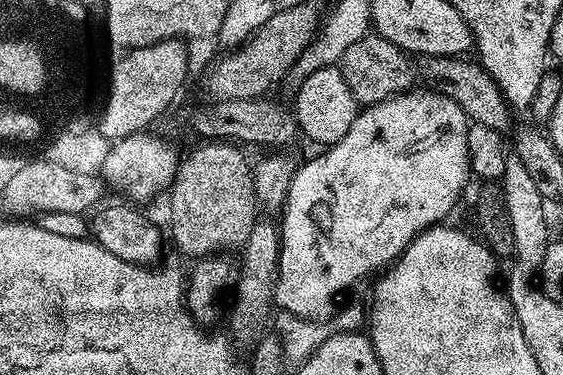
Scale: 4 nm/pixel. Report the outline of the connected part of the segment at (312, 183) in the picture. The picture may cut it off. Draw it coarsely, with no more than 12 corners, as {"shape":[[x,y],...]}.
{"shape":[[437,91],[365,106],[286,189],[274,300],[338,296],[472,177]]}

